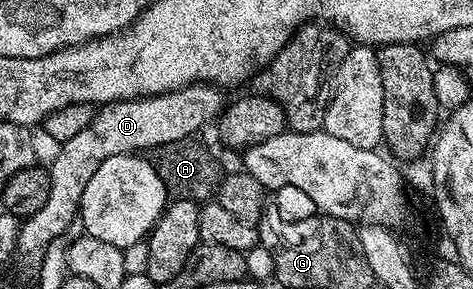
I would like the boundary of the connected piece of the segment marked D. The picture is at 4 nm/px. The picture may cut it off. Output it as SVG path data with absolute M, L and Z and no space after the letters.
M187 84L173 92L164 92L161 96L141 96L135 100L116 100L113 104L105 104L93 115L90 126L70 142L59 145L55 150L56 157L48 168L50 178L50 194L46 198L42 210L27 217L20 225L20 237L16 243L18 261L24 268L39 269L47 254L48 244L64 236L63 232L78 220L82 190L86 190L86 182L94 178L94 170L106 162L106 158L144 154L163 144L186 140L197 135L203 124L217 119L226 107L226 99L219 87L211 84Z

